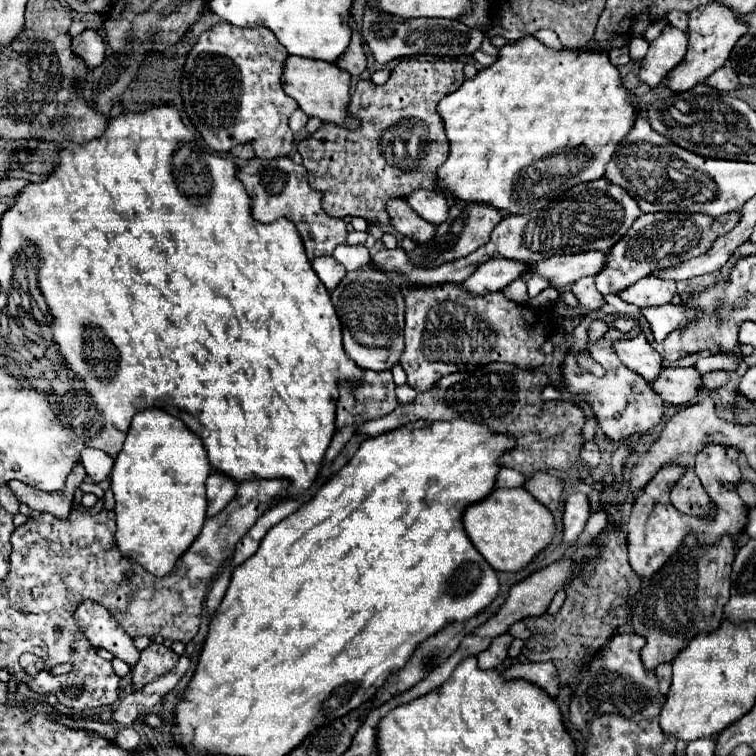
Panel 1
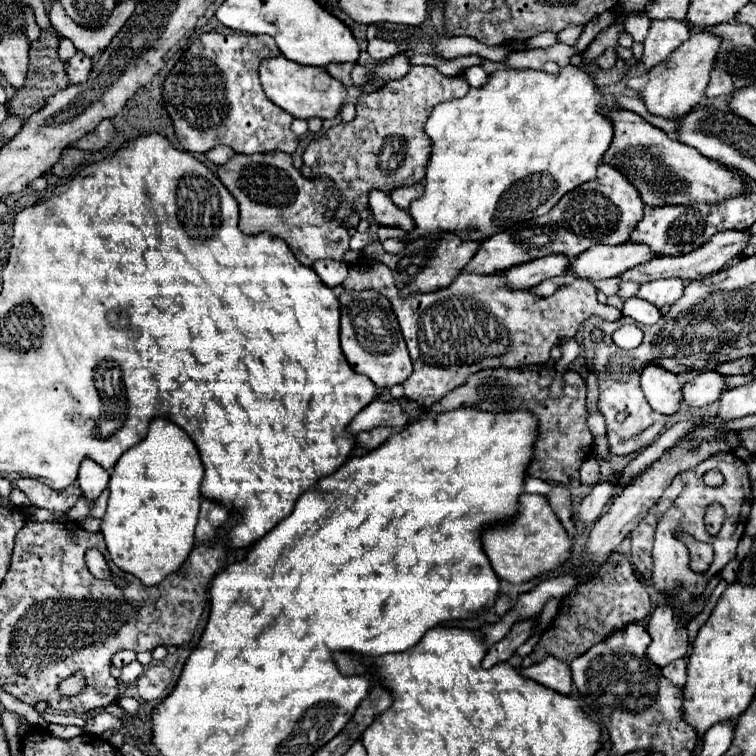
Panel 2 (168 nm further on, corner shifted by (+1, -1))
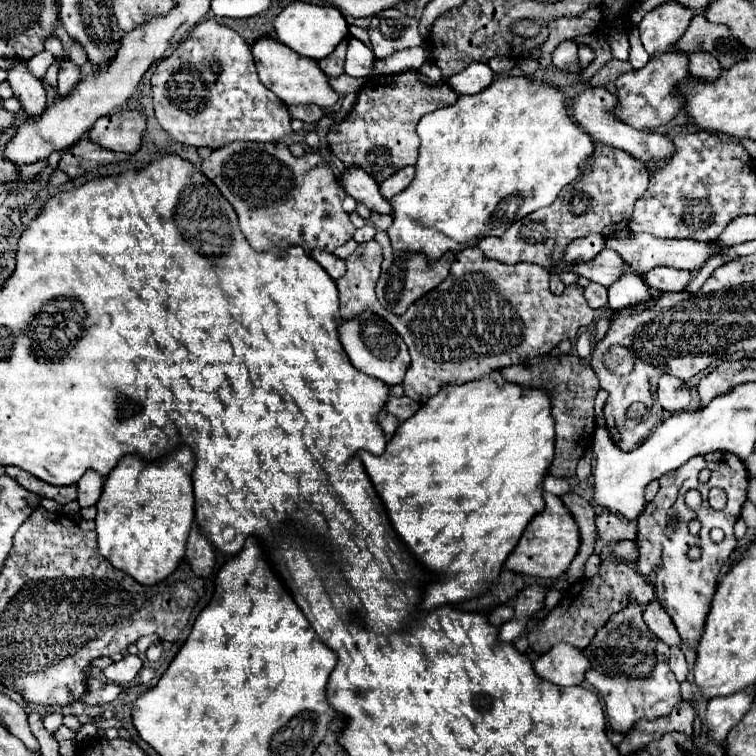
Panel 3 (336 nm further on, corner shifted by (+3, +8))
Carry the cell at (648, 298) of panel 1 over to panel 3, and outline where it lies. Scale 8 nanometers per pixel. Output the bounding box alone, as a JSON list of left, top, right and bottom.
[646,267,690,293]

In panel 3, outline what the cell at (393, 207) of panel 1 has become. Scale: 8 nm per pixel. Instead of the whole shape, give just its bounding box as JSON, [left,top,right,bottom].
[340,167,392,213]

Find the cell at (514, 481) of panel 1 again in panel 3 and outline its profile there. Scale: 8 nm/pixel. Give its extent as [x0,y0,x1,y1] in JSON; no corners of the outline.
[544,475,574,497]

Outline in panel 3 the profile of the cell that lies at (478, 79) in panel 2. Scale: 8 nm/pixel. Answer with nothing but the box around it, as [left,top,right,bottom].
[448,63,494,95]

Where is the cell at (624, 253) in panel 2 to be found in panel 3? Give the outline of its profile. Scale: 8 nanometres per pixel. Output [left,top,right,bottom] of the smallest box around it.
[606,233,726,275]

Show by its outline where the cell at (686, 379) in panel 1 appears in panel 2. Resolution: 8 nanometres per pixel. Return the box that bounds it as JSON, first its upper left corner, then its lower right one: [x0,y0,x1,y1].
[682,370,724,408]

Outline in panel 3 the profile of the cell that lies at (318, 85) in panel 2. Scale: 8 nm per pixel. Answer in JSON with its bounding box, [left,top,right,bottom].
[252,37,340,109]

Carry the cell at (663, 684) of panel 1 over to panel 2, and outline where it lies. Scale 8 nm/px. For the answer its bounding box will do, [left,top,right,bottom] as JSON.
[662,658,686,688]

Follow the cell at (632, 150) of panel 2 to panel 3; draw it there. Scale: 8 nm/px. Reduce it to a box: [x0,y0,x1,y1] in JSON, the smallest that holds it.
[572,87,674,165]

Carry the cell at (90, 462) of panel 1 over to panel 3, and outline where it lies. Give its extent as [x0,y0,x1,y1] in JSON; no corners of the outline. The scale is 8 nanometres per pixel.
[76,471,102,507]

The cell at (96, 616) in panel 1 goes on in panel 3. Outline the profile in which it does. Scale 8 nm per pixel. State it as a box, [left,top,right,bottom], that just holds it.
[102,655,142,685]

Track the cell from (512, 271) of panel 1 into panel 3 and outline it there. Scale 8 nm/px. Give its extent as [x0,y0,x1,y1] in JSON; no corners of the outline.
[564,235,606,263]

